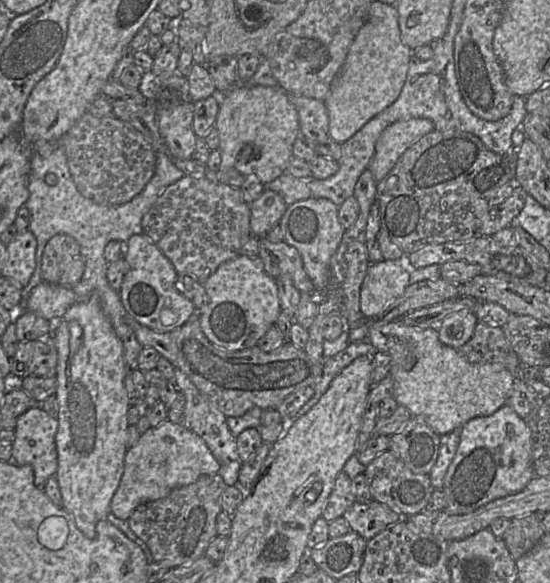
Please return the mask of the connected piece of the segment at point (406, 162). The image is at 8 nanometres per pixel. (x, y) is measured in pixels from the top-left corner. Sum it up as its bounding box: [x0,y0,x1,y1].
[377,130,516,255]

